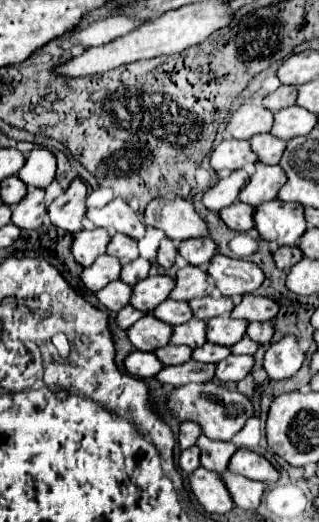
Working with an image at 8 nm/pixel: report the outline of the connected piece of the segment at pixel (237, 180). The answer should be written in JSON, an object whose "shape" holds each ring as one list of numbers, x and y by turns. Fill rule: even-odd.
{"shape":[[237,169,233,171,231,175,223,177,221,181,217,181,217,185,209,187,203,195,203,205,209,209,209,211,221,211,223,207,231,205,237,201,237,195,239,195,239,189,243,189,243,185,247,183,247,173,243,169]]}

